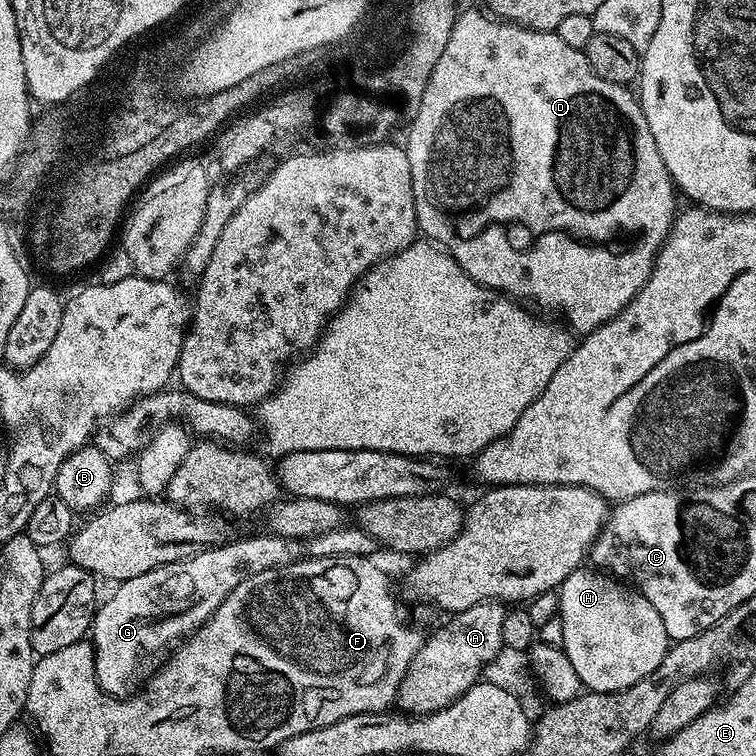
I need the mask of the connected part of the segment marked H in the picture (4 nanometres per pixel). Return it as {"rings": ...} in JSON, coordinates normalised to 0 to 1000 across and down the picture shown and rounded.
{"rings":[[[783,749],[761,751],[741,771],[741,847],[769,906],[780,915],[816,915],[870,886],[886,848],[870,807],[848,783]]]}

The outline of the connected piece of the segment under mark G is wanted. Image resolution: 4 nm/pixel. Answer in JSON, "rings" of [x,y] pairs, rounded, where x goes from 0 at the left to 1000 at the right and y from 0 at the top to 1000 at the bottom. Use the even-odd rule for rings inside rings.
{"rings":[[[348,708],[323,709],[319,714],[307,712],[299,720],[271,725],[245,741],[183,759],[183,765],[157,769],[149,776],[153,779],[148,790],[128,803],[119,832],[127,899],[132,909],[155,923],[176,919],[187,909],[185,894],[197,893],[201,872],[222,856],[237,853],[278,820],[310,775],[336,759],[347,759],[347,754],[377,751],[398,739],[398,716],[386,714],[382,709]]]}

